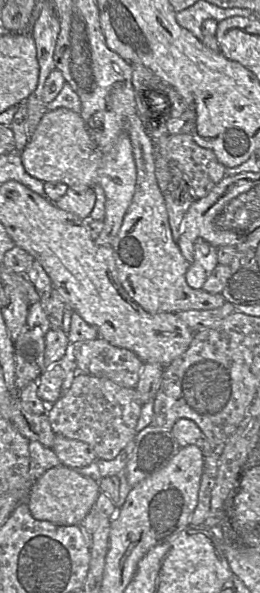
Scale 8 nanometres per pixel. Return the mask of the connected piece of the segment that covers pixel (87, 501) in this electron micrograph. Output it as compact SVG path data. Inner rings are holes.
M59 465L36 480L25 503L35 519L64 526L81 525L101 492L99 481L81 475L76 469Z

